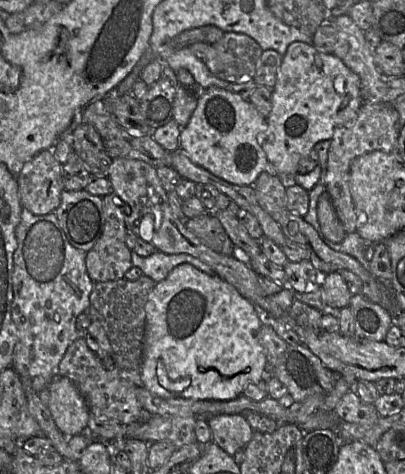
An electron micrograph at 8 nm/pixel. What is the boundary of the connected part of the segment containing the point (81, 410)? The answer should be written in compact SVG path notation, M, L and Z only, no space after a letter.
M66 377L52 379L48 386L48 409L58 430L66 437L87 431L90 413L75 384Z

